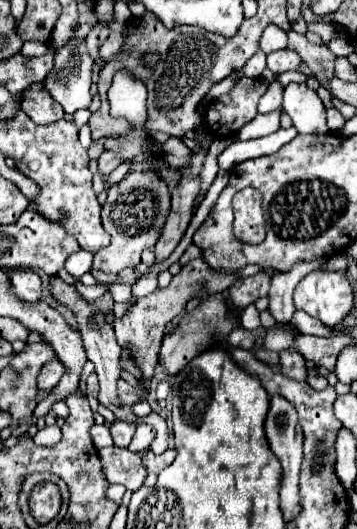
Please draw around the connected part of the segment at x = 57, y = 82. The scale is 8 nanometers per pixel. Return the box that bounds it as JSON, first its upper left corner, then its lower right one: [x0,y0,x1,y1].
[44,36,94,114]

